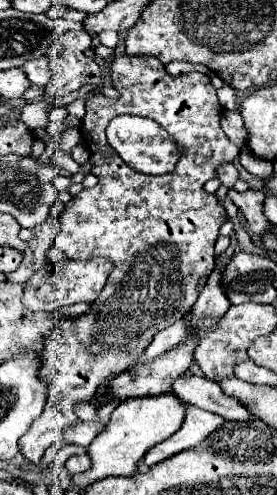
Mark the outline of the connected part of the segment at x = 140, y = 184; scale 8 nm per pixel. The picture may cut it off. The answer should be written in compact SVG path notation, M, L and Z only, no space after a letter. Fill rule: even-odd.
M123 53L123 55L115 55L115 57L113 57L113 61L111 61L111 65L109 65L109 79L111 79L111 85L119 91L119 97L117 97L117 99L111 99L111 97L105 97L105 95L97 95L97 97L87 99L87 103L85 103L87 113L85 113L85 117L81 119L81 135L83 135L85 145L87 145L89 151L91 151L89 163L93 163L91 173L97 177L97 185L91 187L91 189L81 189L69 203L65 203L63 217L60 217L61 228L59 235L57 235L55 239L54 245L59 249L63 249L63 253L65 253L67 259L107 257L109 261L113 261L115 267L113 267L113 271L111 271L111 277L107 279L107 285L105 285L103 293L95 299L95 303L93 303L91 309L89 309L89 313L85 313L85 315L77 317L77 319L65 319L65 321L49 335L49 343L47 343L47 361L45 361L45 367L41 369L41 377L43 377L45 383L47 383L47 403L45 403L43 413L31 423L27 435L23 435L23 437L19 439L19 451L23 453L23 457L27 459L27 463L35 463L35 465L41 461L41 457L43 457L45 451L47 451L47 447L53 445L55 441L59 441L59 439L63 437L65 429L80 422L77 415L74 414L73 409L75 405L81 403L81 401L91 401L93 395L95 395L95 391L97 391L97 387L99 387L109 375L119 375L119 373L123 373L123 371L127 369L127 365L131 365L131 361L135 361L135 357L139 357L139 353L143 353L143 349L147 347L147 341L151 341L151 337L155 337L155 333L159 333L159 329L165 329L167 325L173 325L175 321L183 319L183 317L187 315L187 309L191 309L191 305L197 301L197 297L199 297L199 293L201 293L201 287L207 283L207 277L211 275L211 271L213 271L213 267L215 267L213 245L215 245L215 241L217 241L217 237L219 237L219 227L227 221L225 207L217 201L215 195L205 193L205 191L203 191L203 185L205 185L205 181L217 177L219 165L233 161L233 159L241 153L241 149L239 149L235 143L229 141L229 137L223 133L223 129L221 129L221 125L219 125L219 115L221 115L223 107L219 105L217 91L215 91L215 87L211 85L209 77L207 77L205 73L187 73L187 75L181 75L181 77L173 77L173 75L169 75L169 73L165 71L165 65L163 65L157 57L149 57L149 55L127 55L127 53ZM121 113L131 113L131 115L149 117L149 119L157 121L157 123L159 123L165 131L169 131L173 137L177 137L177 143L185 149L185 153L183 153L183 157L179 159L179 163L177 163L177 167L175 167L173 173L159 175L159 177L143 175L143 173L131 171L131 169L121 161L121 157L115 153L115 149L111 149L111 145L107 143L107 137L105 137L105 129L107 129L109 121L111 121L113 117L121 115Z

